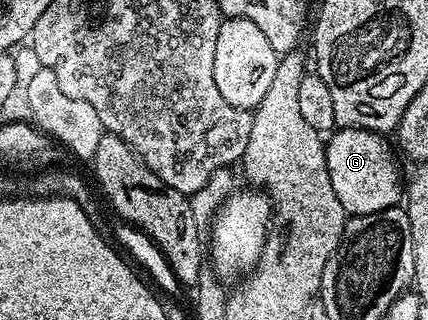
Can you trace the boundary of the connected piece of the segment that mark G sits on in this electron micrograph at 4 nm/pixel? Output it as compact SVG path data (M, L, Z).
M338 128L325 141L326 161L328 174L332 178L332 190L336 190L336 198L340 198L344 210L350 216L376 214L385 208L395 207L403 195L404 180L398 177L398 160L394 157L396 152L392 144L392 149L390 149L390 144L386 140L389 139L380 132L369 132L363 128Z

